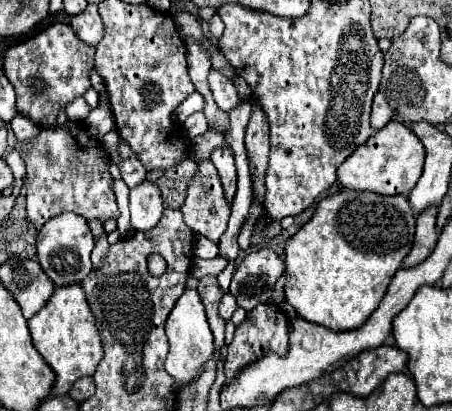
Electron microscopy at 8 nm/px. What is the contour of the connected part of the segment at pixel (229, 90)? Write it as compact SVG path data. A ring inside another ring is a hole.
M210 71L208 81L210 81L210 89L212 89L212 95L214 95L214 101L216 101L216 105L222 111L230 111L230 109L234 109L234 107L238 107L242 103L232 79L226 79L218 71Z

